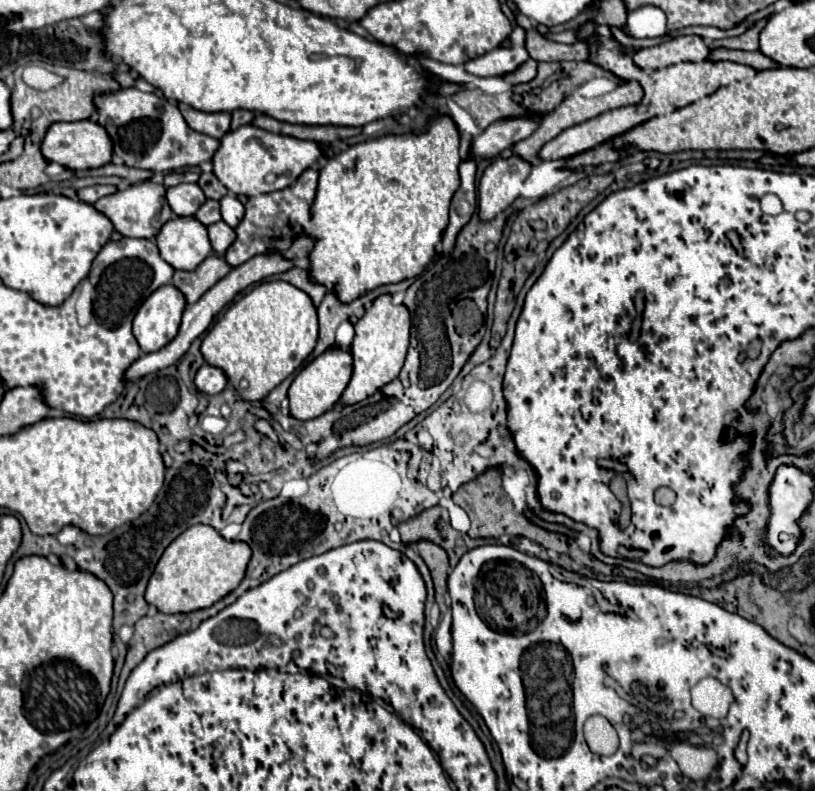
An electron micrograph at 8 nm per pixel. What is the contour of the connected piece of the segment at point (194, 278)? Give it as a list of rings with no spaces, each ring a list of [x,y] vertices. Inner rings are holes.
[[[212,254],[192,272],[176,270],[172,284],[186,296],[188,304],[194,304],[206,290],[210,290],[218,280],[222,280],[230,270],[232,266],[224,258]]]

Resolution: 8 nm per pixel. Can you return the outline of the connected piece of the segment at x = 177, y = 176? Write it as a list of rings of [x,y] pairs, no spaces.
[[[170,172],[164,178],[164,186],[176,186],[182,182],[198,182],[198,174],[196,172]]]

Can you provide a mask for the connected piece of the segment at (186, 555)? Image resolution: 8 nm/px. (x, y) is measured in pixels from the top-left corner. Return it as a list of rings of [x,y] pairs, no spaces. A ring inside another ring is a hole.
[[[194,524],[184,530],[160,556],[146,588],[146,602],[164,614],[192,612],[208,608],[240,584],[250,560],[250,548],[244,542],[224,540],[212,526]]]

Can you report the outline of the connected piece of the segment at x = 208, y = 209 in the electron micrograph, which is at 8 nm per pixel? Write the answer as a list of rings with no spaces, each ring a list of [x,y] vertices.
[[[206,200],[200,210],[194,214],[204,226],[210,226],[220,220],[220,202],[218,200]]]

